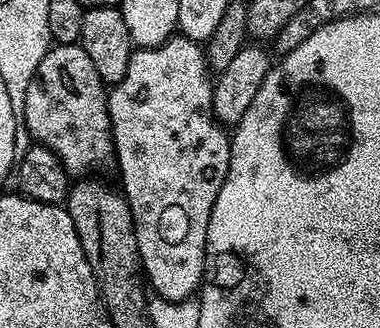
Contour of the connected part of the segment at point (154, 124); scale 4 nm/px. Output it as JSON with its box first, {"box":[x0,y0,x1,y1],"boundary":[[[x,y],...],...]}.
{"box":[107,33,231,303],"boundary":[[[179,33],[156,47],[132,50],[125,77],[110,88],[107,112],[111,118],[111,140],[115,143],[114,162],[117,167],[119,163],[119,179],[123,182],[121,194],[133,213],[146,282],[158,298],[171,303],[192,298],[203,281],[209,217],[229,173],[231,156],[228,132],[223,132],[224,124],[213,113],[213,79],[204,48]]]}

